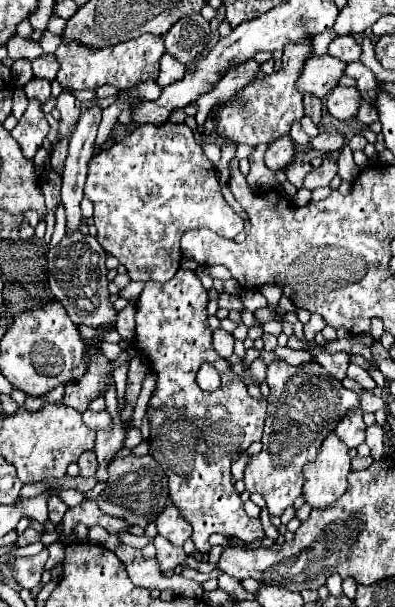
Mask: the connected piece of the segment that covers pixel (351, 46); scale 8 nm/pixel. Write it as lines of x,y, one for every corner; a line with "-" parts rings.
337,36
331,44
329,44
329,50
327,50
329,56
335,56
343,62
355,62
359,60
361,56
361,46
353,40
353,36

